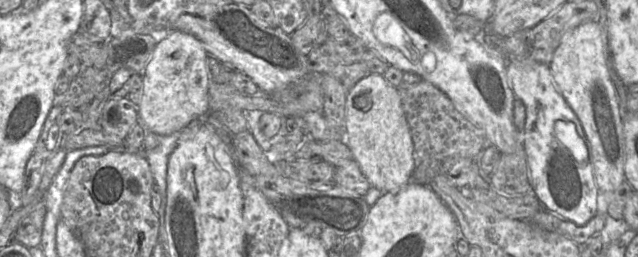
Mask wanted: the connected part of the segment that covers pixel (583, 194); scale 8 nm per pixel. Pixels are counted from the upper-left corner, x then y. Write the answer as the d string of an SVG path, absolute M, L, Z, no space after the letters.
M508 62L508 80L515 98L520 99L526 107L526 120L521 132L521 144L526 155L529 182L534 194L544 209L577 225L586 224L598 213L597 197L599 188L590 161L590 145L580 120L555 85L548 64Z

